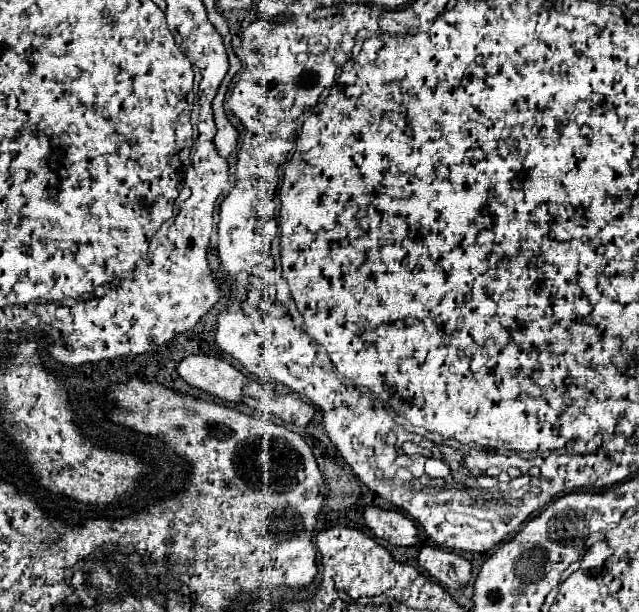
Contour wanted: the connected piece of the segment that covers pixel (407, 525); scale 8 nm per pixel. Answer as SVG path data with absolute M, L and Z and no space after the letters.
M365 506L363 520L371 528L371 532L393 546L413 546L417 544L417 528L415 522L403 516L397 510Z

